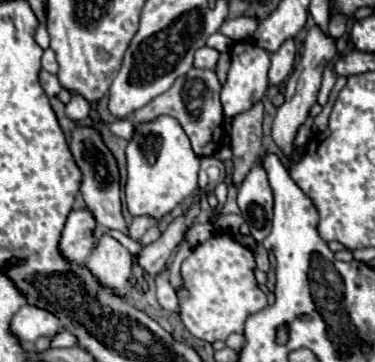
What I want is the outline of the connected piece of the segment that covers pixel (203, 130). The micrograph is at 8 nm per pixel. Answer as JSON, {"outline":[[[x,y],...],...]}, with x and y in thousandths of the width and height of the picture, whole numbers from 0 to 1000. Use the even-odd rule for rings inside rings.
{"outline":[[[515,185],[499,207],[467,218],[467,229],[451,251],[440,251],[435,262],[419,262],[413,273],[403,273],[403,285],[392,285],[371,307],[360,307],[355,323],[360,323],[360,334],[403,334],[424,318],[461,318],[483,340],[493,367],[504,373],[515,417],[531,434],[573,428],[584,417],[595,373],[600,373],[600,362],[595,362],[595,290],[584,279],[584,251],[589,251],[589,229],[579,224],[573,196]]]}

